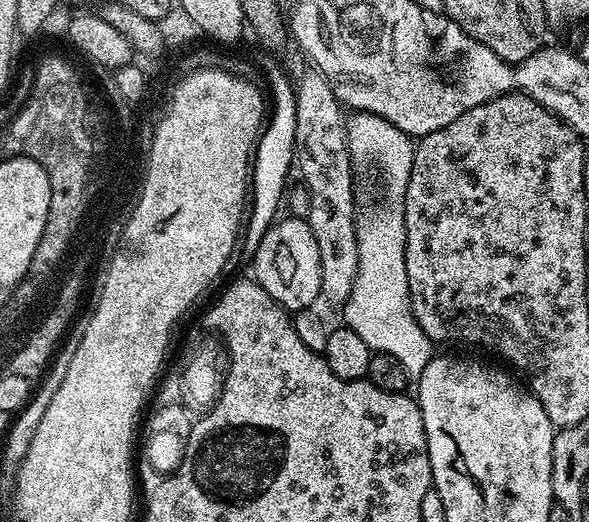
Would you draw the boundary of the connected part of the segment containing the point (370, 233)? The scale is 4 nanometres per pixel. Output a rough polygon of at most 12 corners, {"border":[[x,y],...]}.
{"border":[[347,118],[365,181],[343,324],[412,379],[434,342],[412,310],[404,196],[413,138]]}

